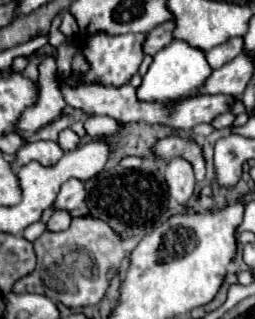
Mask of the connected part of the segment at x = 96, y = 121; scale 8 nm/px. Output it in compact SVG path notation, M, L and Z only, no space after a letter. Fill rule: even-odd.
M88 116L86 122L86 132L88 136L116 136L118 130L120 130L120 124L110 118L110 116Z

